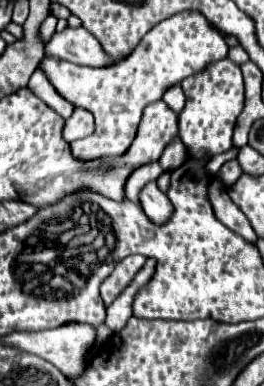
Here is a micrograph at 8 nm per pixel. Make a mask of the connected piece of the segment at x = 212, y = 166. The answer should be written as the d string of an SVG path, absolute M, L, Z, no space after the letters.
M236 147L231 148L229 151L214 156L206 165L207 171L211 175L216 175L221 166L231 159L237 158L239 149Z

